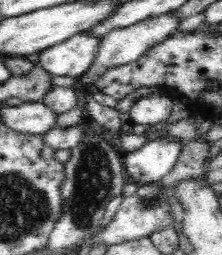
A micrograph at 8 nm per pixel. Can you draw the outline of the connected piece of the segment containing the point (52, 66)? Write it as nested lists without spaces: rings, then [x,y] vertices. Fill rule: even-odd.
[[[77,33],[36,55],[39,66],[56,79],[77,78],[92,66],[101,38]]]

